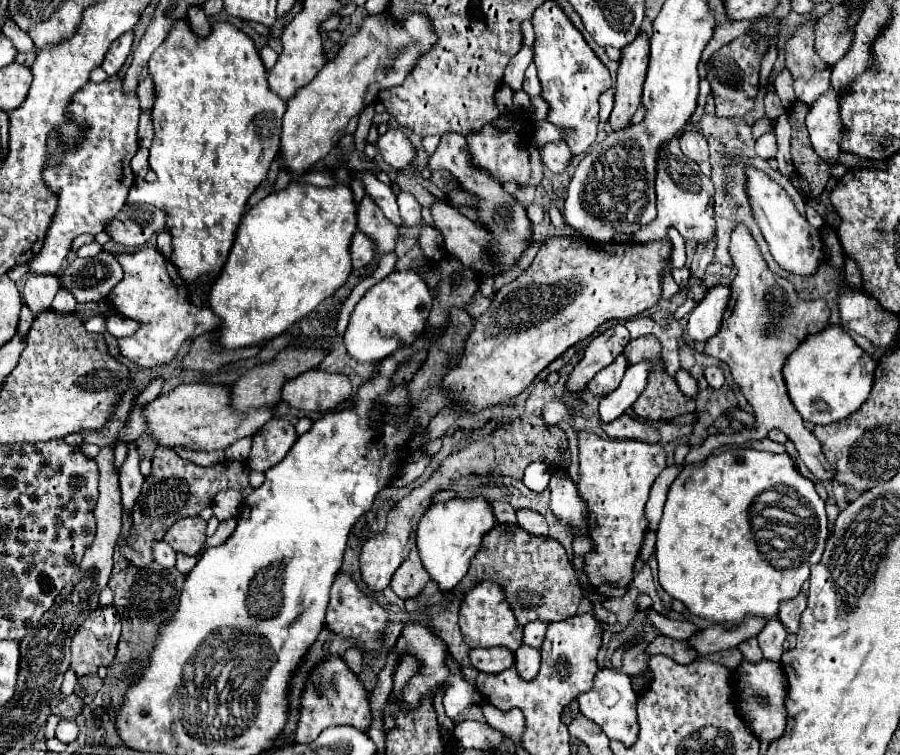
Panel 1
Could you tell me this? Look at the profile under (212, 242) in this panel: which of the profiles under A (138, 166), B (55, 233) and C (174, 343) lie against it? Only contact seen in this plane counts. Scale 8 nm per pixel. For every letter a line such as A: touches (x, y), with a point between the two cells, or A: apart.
A: touches (148, 157)
B: touches (129, 190)
C: touches (179, 271)

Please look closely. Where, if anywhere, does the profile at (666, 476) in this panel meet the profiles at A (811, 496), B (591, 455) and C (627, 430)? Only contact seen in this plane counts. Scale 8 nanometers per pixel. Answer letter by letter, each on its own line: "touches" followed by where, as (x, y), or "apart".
A: touches (666, 498)
B: touches (648, 498)
C: apart

